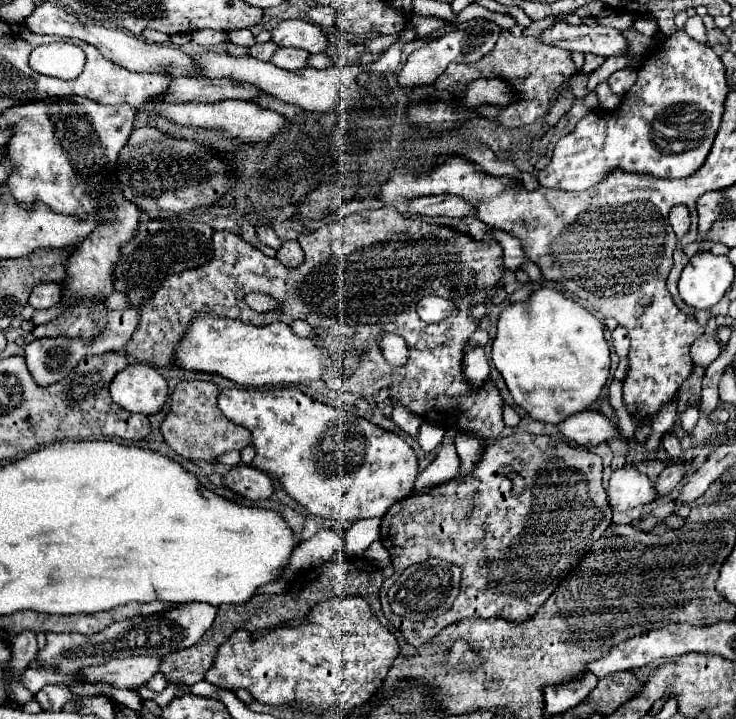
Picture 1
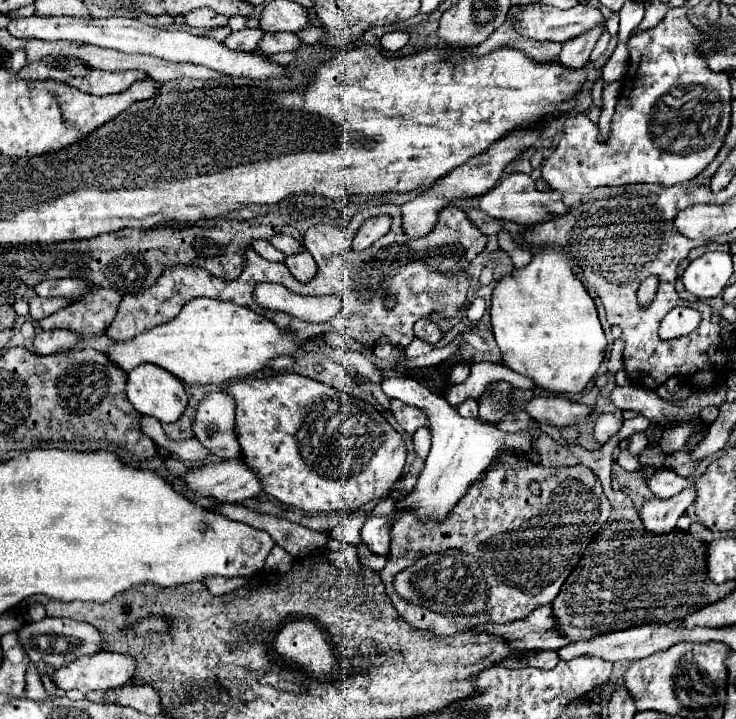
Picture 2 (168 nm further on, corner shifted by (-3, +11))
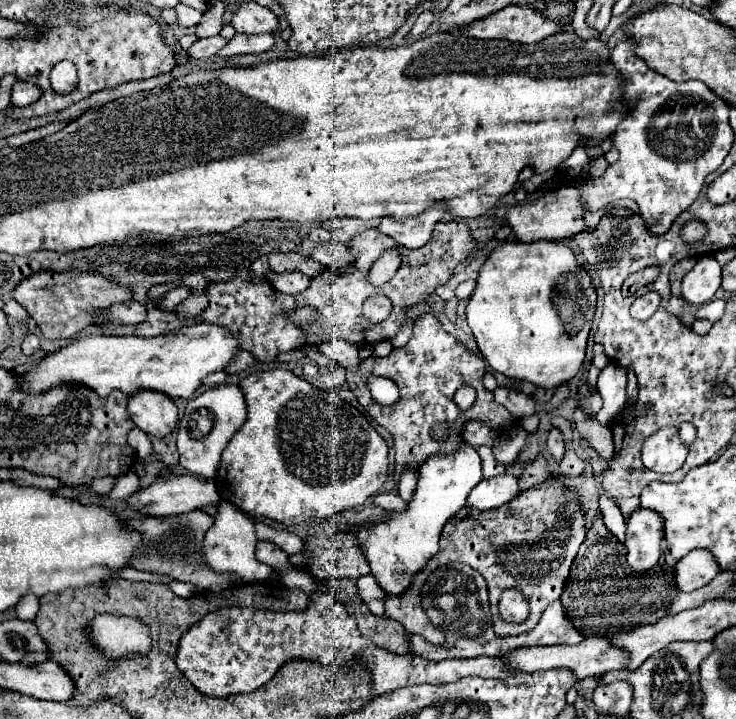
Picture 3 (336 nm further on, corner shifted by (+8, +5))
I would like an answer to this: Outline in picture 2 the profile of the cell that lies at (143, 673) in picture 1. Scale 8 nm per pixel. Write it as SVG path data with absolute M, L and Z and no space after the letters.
M97 652L83 656L73 664L55 670L53 682L63 690L79 690L87 694L89 690L107 690L125 686L137 670L137 660L129 654L117 652Z

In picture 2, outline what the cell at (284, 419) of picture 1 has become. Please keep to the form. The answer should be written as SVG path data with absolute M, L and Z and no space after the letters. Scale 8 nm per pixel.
M289 372L233 382L227 386L227 394L235 400L237 440L243 448L243 462L261 476L263 490L283 504L307 512L357 510L375 498L389 496L391 488L403 476L407 458L405 440L361 398Z

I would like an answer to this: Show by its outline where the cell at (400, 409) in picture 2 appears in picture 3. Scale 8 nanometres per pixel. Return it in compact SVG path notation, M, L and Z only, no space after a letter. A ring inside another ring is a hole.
M424 312L414 320L414 334L410 342L402 348L394 348L388 356L378 358L370 356L360 362L360 368L356 372L346 372L346 384L353 391L363 409L382 426L390 432L394 440L396 450L396 462L394 462L394 482L398 484L400 476L408 468L418 468L426 458L434 454L452 454L458 450L460 442L464 442L462 432L464 424L470 420L486 422L488 428L498 432L500 436L508 436L516 426L518 418L514 418L504 406L494 402L494 396L490 390L482 384L484 378L484 360L472 354L460 340L456 340L452 334L448 334L440 320ZM370 376L382 376L395 382L399 388L400 396L392 406L382 406L376 402L367 389L367 382ZM460 386L474 386L478 392L478 398L474 406L466 412L460 412L454 404L454 392ZM440 422L452 424L452 434L448 442L432 442L430 428Z

